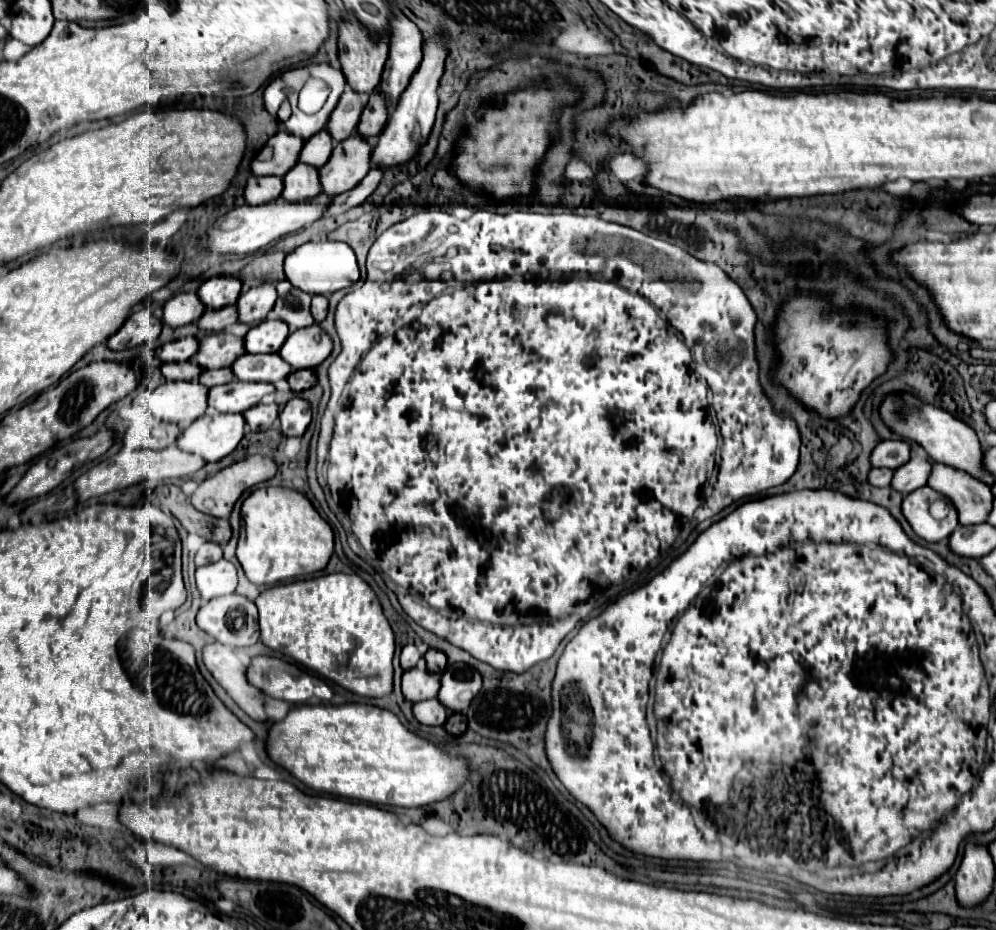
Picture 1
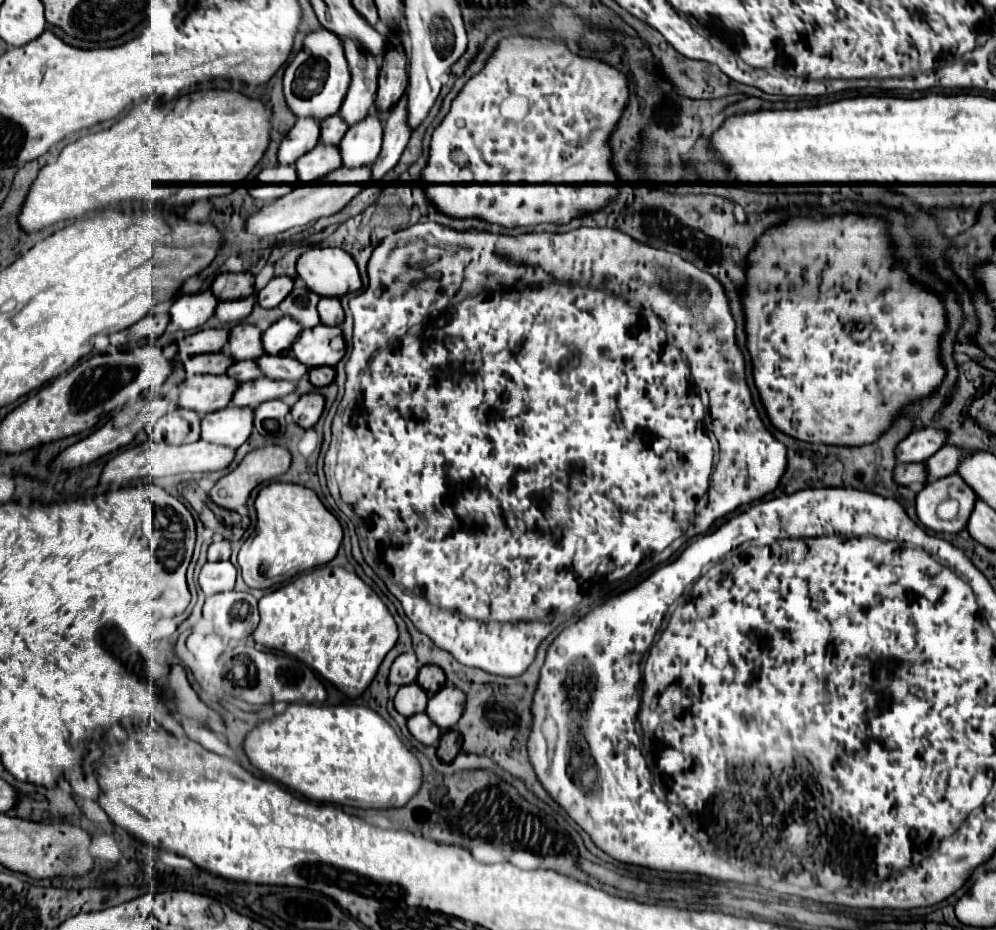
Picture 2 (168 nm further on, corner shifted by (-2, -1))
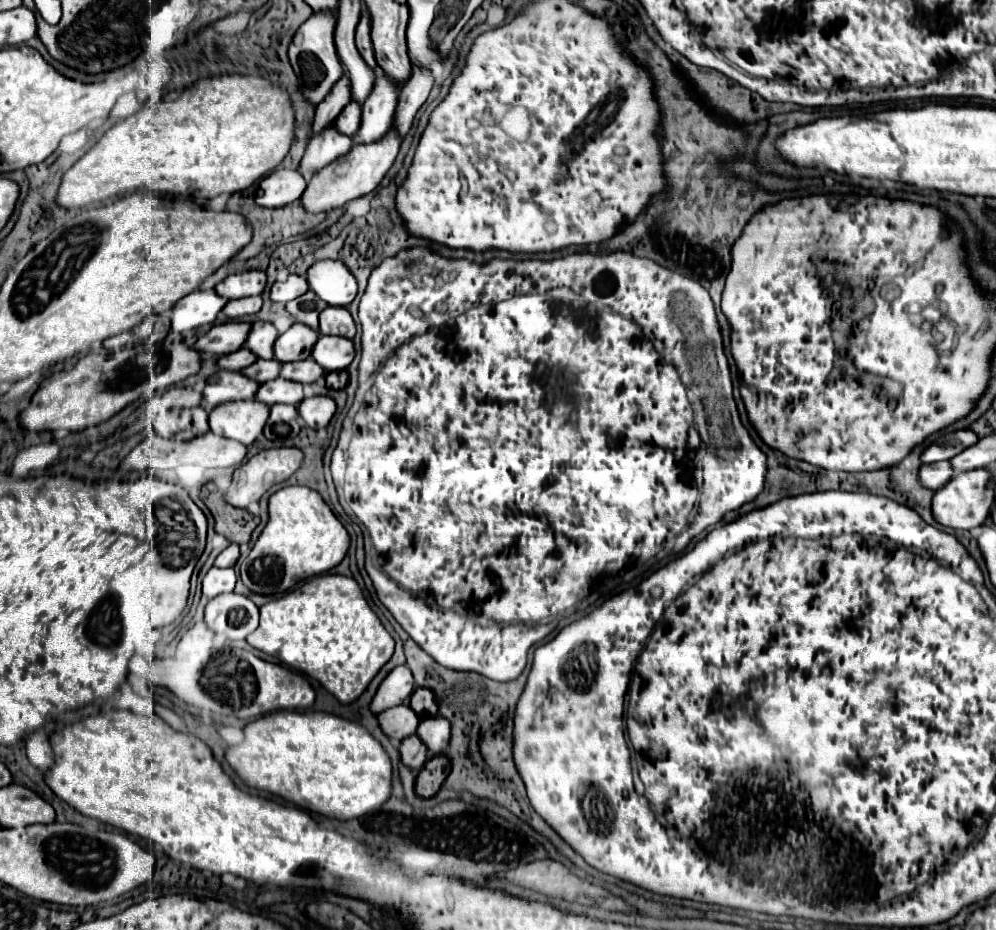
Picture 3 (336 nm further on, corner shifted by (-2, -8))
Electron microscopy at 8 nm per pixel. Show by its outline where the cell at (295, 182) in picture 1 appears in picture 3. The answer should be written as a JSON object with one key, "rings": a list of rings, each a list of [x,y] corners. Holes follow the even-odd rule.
{"rings":[[[328,126],[328,130],[310,138],[306,154],[300,162],[300,172],[304,176],[310,176],[310,174],[326,168],[328,164],[336,162],[340,156],[348,154],[350,148],[352,148],[352,140],[348,136],[340,136],[340,132],[336,132],[332,126]]]}

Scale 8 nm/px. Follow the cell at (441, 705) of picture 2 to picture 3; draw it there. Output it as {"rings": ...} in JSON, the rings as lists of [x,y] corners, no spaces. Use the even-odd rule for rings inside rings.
{"rings":[[[444,716],[424,718],[416,734],[424,738],[424,744],[428,746],[428,750],[432,750],[432,754],[442,754],[450,744],[450,720]]]}

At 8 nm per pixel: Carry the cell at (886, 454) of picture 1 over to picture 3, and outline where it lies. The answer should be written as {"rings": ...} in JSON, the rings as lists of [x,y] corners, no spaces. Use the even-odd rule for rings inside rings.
{"rings":[[[956,430],[956,432],[948,432],[944,434],[936,444],[930,444],[922,450],[920,460],[922,464],[932,464],[932,462],[940,462],[940,460],[950,460],[952,456],[960,454],[964,448],[976,444],[978,436],[972,430]]]}

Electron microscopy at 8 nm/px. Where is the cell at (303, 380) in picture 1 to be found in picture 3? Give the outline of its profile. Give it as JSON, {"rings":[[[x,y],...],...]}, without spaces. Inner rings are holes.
{"rings":[[[340,370],[340,372],[328,372],[326,374],[326,386],[332,390],[342,390],[348,382],[348,372]]]}

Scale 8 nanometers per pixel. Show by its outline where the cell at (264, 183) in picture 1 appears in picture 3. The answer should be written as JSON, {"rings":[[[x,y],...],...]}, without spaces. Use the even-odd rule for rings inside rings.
{"rings":[[[274,170],[260,180],[256,190],[256,204],[264,208],[280,208],[296,202],[306,188],[306,180],[298,170]]]}

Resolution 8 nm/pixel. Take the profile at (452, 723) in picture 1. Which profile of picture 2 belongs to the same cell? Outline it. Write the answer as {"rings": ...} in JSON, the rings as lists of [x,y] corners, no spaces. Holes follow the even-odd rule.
{"rings":[[[444,731],[440,737],[440,745],[436,749],[436,755],[442,763],[452,763],[454,757],[460,753],[460,745],[462,745],[462,737],[458,731]]]}

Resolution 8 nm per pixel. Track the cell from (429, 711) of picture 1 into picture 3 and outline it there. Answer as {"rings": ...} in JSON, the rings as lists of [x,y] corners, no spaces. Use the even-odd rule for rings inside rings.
{"rings":[[[412,734],[412,736],[408,736],[408,738],[402,740],[400,758],[402,758],[404,764],[408,764],[412,770],[416,770],[416,768],[420,768],[428,760],[428,748],[420,740],[420,736]]]}

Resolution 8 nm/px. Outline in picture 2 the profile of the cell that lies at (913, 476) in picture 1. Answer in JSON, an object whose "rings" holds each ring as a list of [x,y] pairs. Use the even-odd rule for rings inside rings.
{"rings":[[[946,445],[938,453],[934,453],[926,461],[928,481],[956,473],[956,465],[960,465],[958,463],[960,461],[960,455],[964,455],[964,447],[956,447],[956,445]]]}

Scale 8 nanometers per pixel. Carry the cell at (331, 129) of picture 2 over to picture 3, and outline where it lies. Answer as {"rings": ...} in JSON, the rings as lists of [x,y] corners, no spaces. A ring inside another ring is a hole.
{"rings":[[[350,102],[350,104],[340,112],[340,116],[334,120],[334,128],[336,128],[340,134],[354,136],[358,126],[360,126],[360,104]]]}

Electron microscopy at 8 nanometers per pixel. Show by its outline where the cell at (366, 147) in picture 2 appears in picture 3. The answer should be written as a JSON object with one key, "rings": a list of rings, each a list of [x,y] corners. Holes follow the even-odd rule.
{"rings":[[[378,70],[376,88],[372,90],[372,96],[368,96],[368,100],[362,104],[362,122],[358,132],[352,136],[352,144],[362,146],[382,140],[386,132],[392,128],[396,102],[396,84],[388,84],[388,80],[384,80],[384,74]]]}

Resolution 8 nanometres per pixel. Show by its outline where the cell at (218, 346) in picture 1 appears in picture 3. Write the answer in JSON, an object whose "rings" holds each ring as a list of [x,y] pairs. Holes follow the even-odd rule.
{"rings":[[[254,322],[250,328],[250,334],[244,342],[244,346],[256,356],[256,358],[264,358],[264,360],[272,360],[274,352],[272,352],[272,344],[278,338],[278,332],[272,324],[268,322]]]}

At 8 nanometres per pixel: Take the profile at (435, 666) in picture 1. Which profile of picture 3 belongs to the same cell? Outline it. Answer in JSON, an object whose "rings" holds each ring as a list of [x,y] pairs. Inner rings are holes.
{"rings":[[[416,688],[412,698],[412,710],[418,712],[420,718],[424,716],[436,716],[438,714],[438,704],[436,704],[436,694],[428,688]]]}

